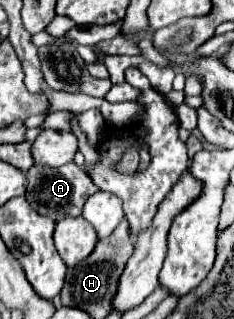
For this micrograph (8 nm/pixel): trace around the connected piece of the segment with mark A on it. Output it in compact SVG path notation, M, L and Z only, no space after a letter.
M69 162L61 168L49 168L49 166L35 164L27 172L27 194L25 194L27 202L31 204L35 212L49 216L55 222L65 216L79 216L85 200L95 192L97 192L97 186L93 186L93 180L75 162Z

